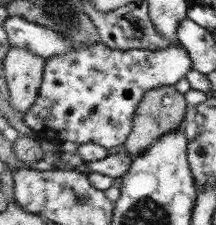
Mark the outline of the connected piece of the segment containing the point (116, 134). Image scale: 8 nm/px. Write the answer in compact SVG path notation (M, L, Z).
M103 42L96 43L89 48L83 47L67 54L60 54L47 61L45 81L39 100L25 118L27 124L38 132L39 139L52 135L52 139L58 136L63 141L74 143L96 143L107 148L119 145L125 147L125 143L133 132L139 105L145 100L146 94L160 87L177 85L192 70L193 60L188 50L181 44L175 44L160 51L144 48L122 51L112 49Z

